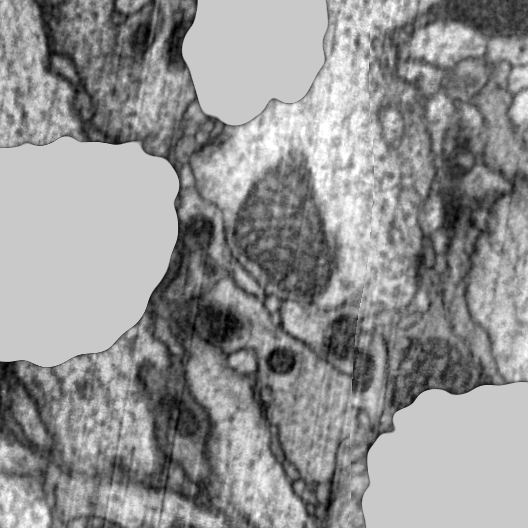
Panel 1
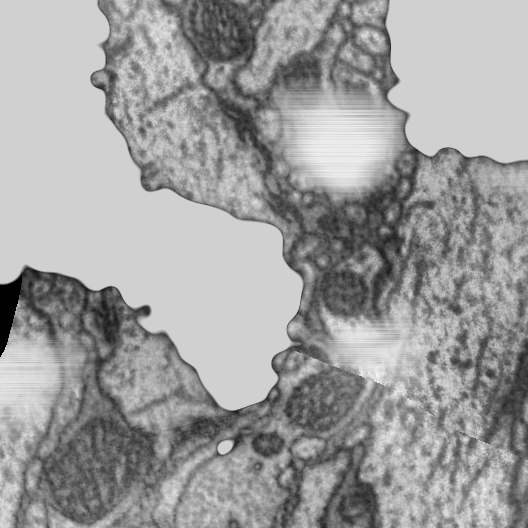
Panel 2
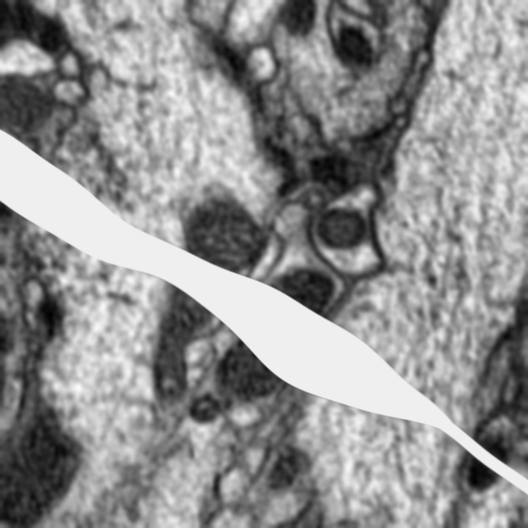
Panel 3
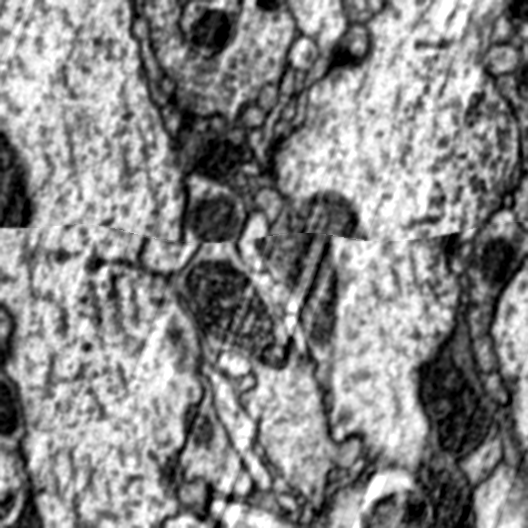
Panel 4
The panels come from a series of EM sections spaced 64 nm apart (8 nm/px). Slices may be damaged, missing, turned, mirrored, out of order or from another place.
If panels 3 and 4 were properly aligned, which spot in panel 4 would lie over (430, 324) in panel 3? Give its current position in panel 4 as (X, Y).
(84, 309)

